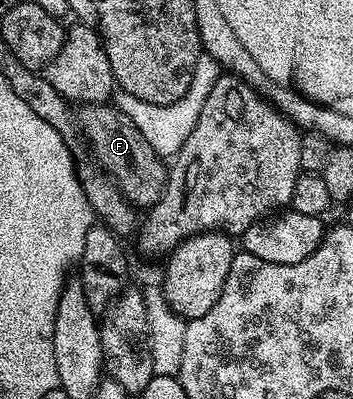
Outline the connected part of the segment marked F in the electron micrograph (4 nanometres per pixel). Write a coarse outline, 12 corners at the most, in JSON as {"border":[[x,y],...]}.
{"border":[[112,103],[75,114],[92,161],[137,208],[163,196],[167,162]]}

